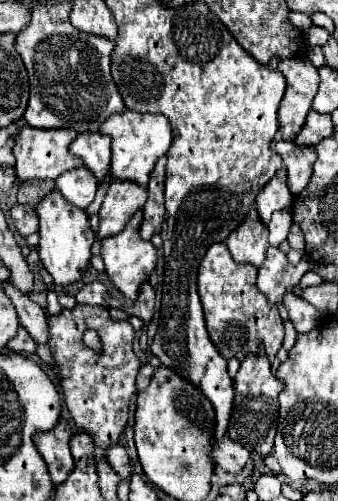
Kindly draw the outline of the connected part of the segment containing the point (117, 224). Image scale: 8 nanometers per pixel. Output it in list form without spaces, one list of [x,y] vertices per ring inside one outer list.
[[[113,179],[99,209],[99,237],[103,239],[113,233],[119,233],[129,221],[129,217],[137,209],[143,209],[145,197],[147,189],[135,185],[135,181]]]

